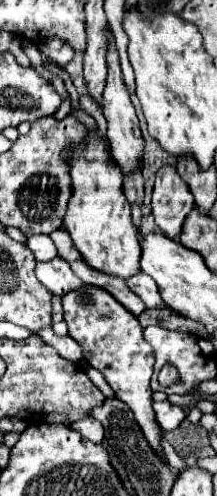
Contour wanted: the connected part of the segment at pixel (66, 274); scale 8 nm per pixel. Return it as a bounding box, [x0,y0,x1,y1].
[36,257,84,297]

